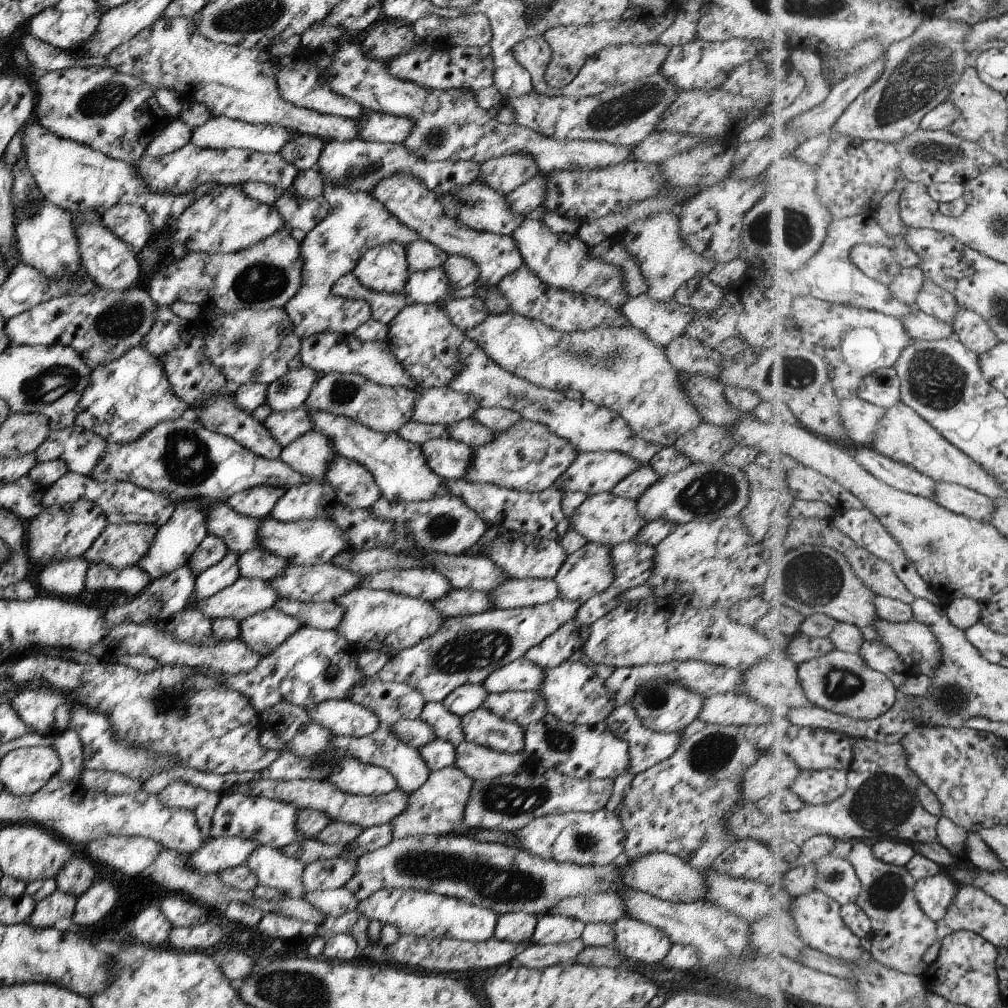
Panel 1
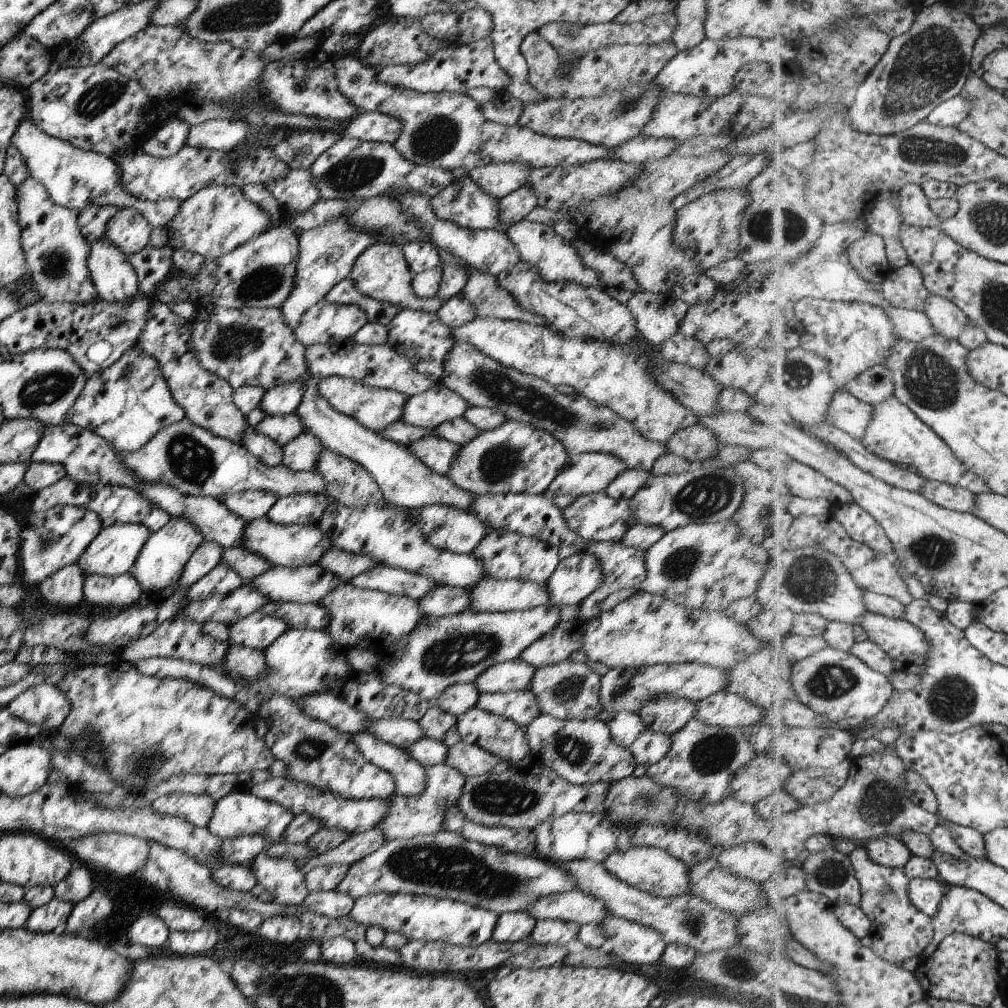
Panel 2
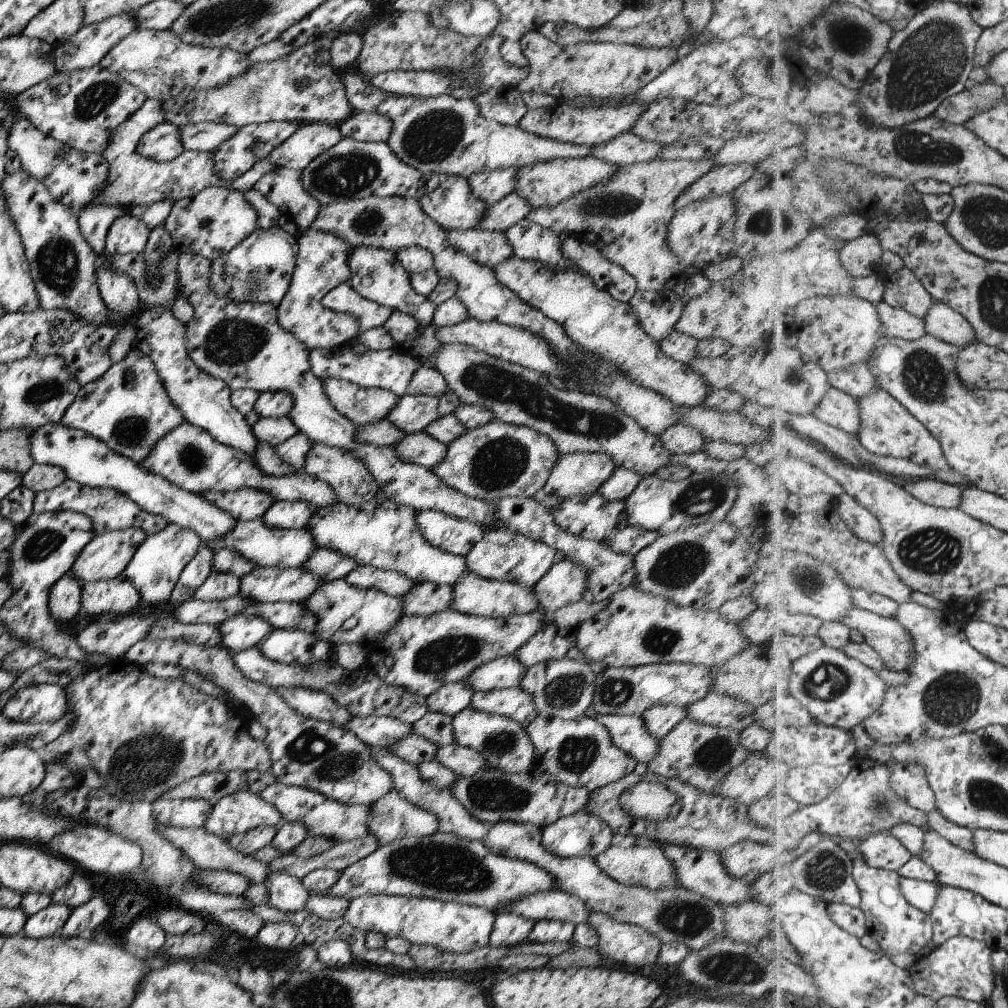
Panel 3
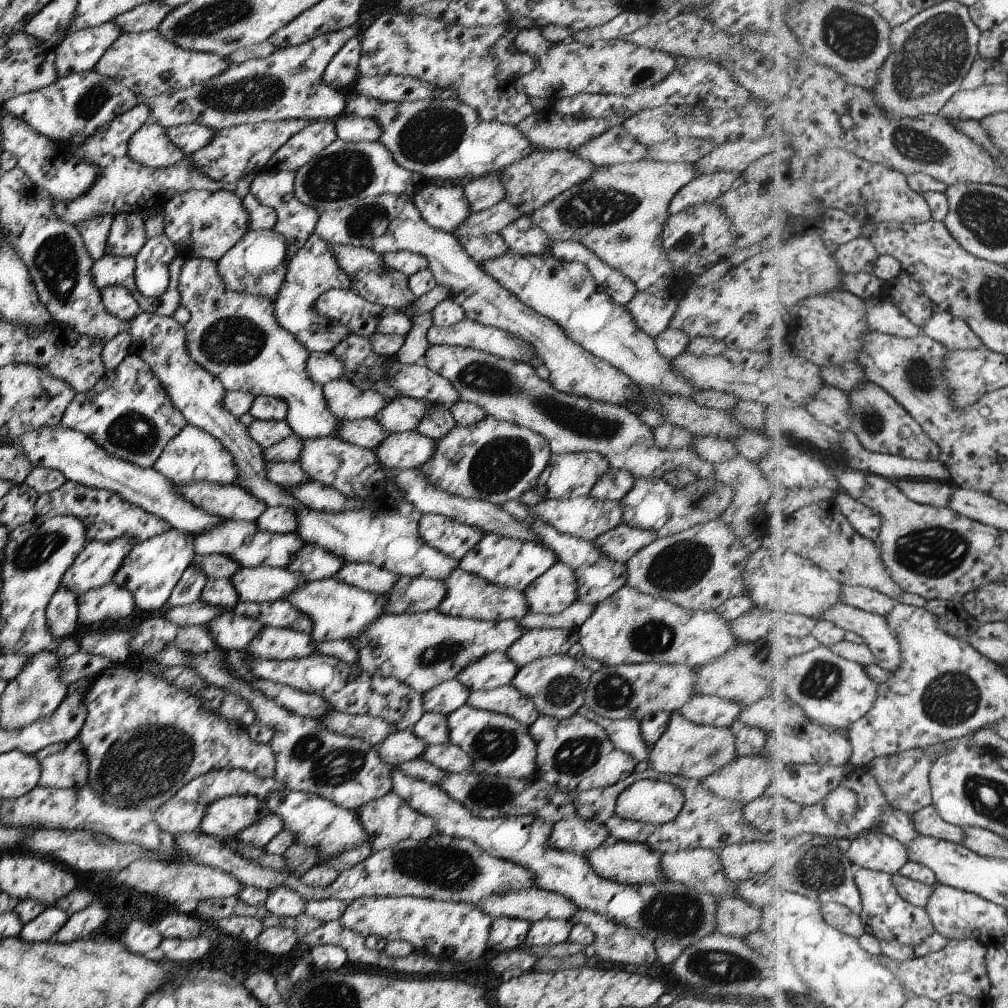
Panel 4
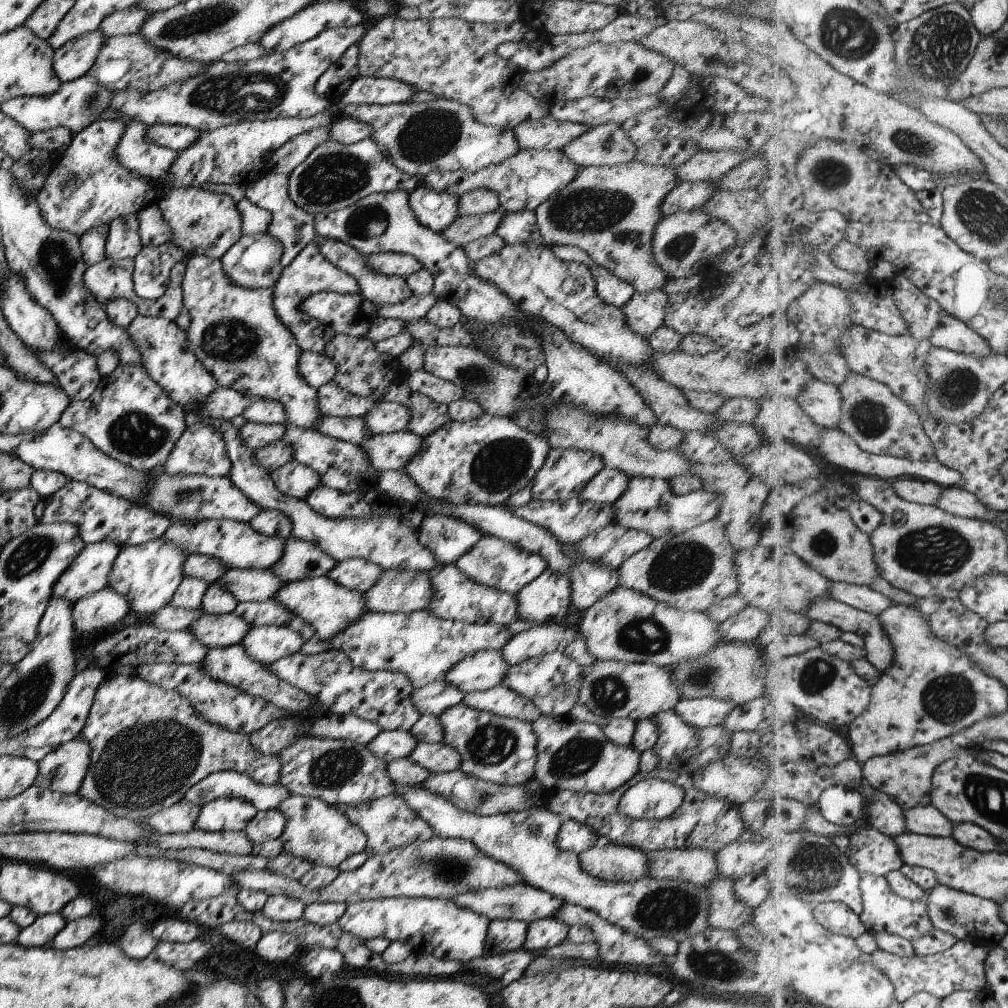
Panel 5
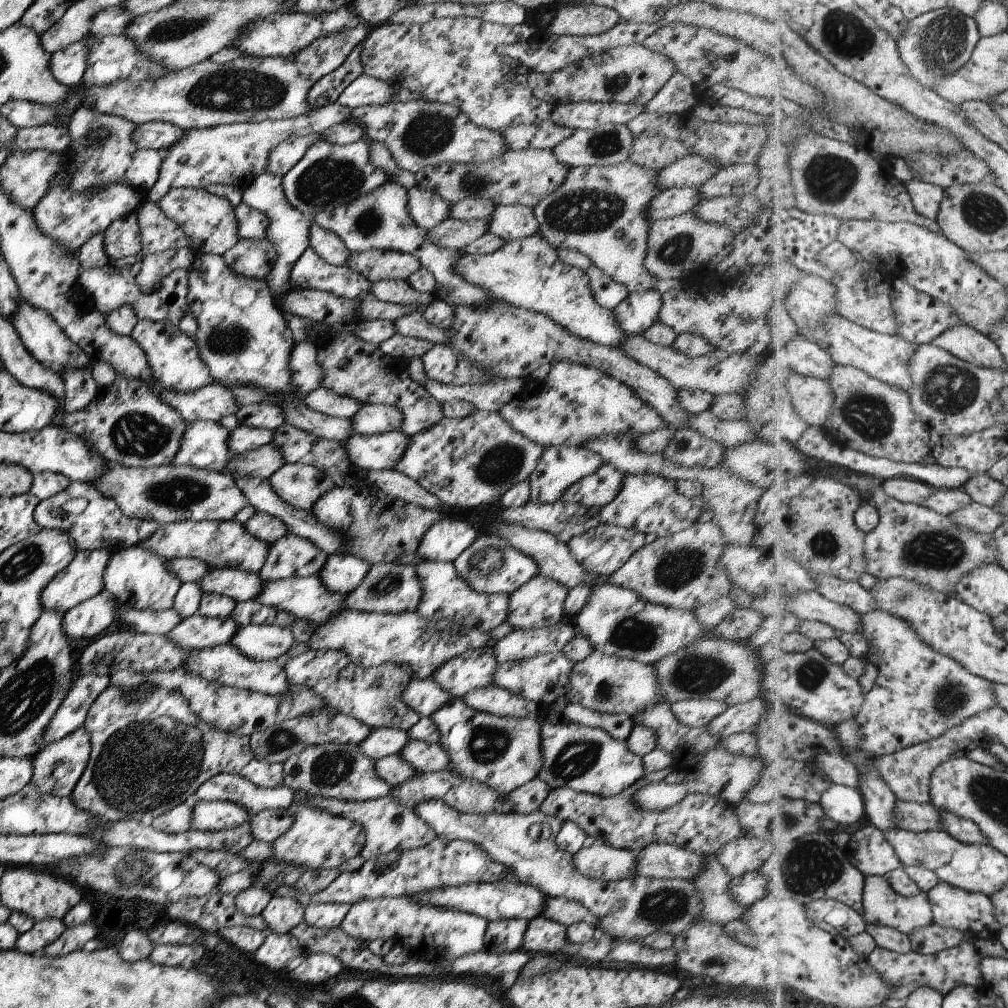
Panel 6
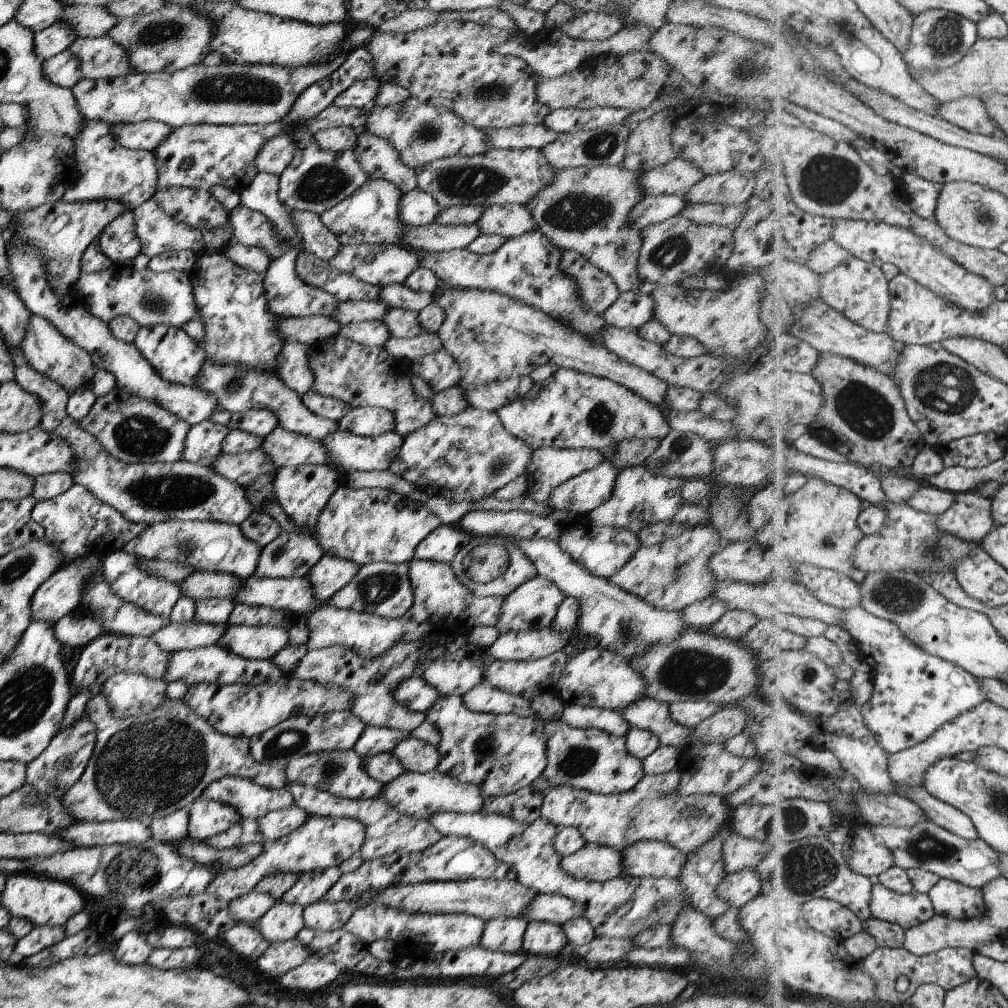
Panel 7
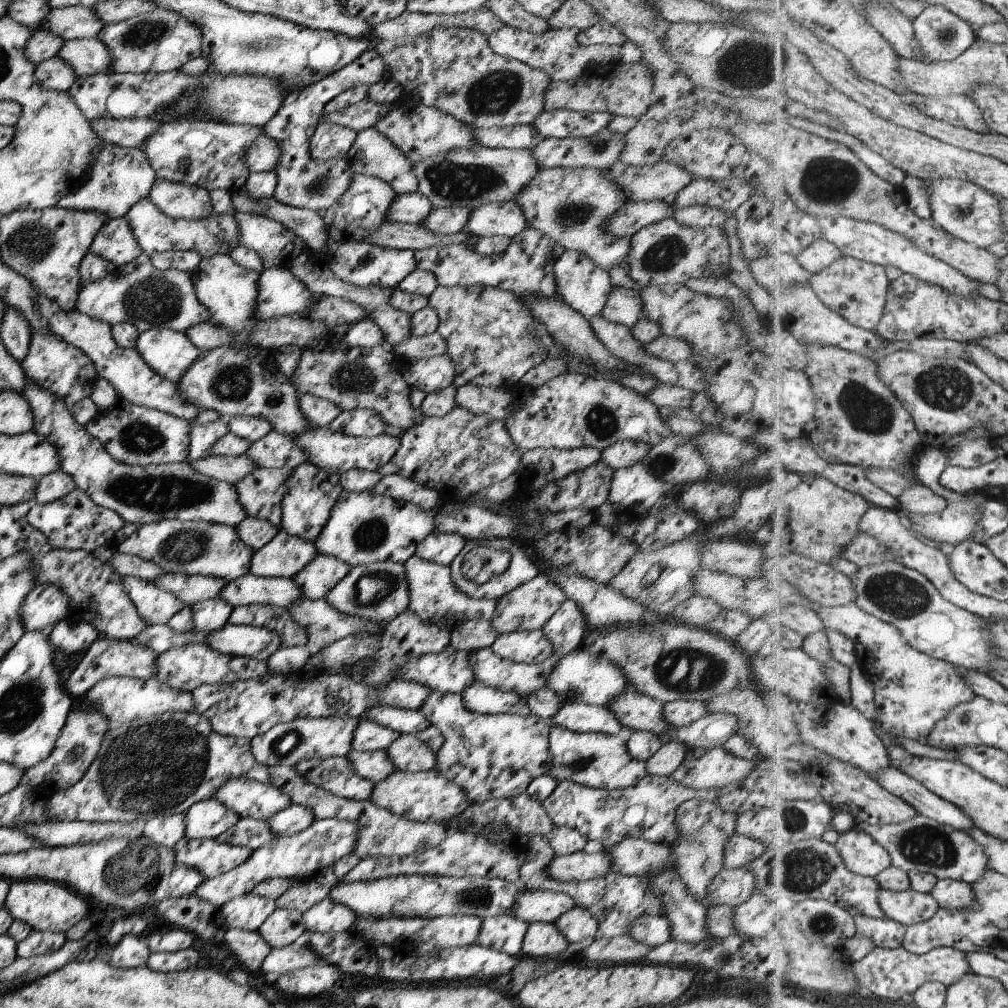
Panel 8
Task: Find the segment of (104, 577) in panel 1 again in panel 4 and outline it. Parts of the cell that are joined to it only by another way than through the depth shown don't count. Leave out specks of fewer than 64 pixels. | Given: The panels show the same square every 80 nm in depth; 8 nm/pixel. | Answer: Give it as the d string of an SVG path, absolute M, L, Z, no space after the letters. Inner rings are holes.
M110 581L77 597L76 623L89 627L105 620L115 622L130 616L134 608L133 594Z

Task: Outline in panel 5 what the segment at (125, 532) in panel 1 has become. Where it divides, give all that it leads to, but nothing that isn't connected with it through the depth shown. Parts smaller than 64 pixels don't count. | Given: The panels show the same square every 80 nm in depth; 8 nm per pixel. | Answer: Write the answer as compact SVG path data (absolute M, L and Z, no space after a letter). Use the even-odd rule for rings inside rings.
M113 542L84 544L72 564L53 584L51 597L63 598L73 605L83 596L102 590L119 551L119 546Z

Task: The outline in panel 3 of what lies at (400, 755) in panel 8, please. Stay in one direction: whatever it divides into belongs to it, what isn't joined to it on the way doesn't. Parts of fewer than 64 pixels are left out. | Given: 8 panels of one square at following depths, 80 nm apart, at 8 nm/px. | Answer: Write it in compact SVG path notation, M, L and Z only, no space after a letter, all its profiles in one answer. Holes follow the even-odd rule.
M449 744L448 746L437 747L437 754L433 756L441 766L449 768L457 777L471 777L473 774L483 771L485 758L473 748Z

